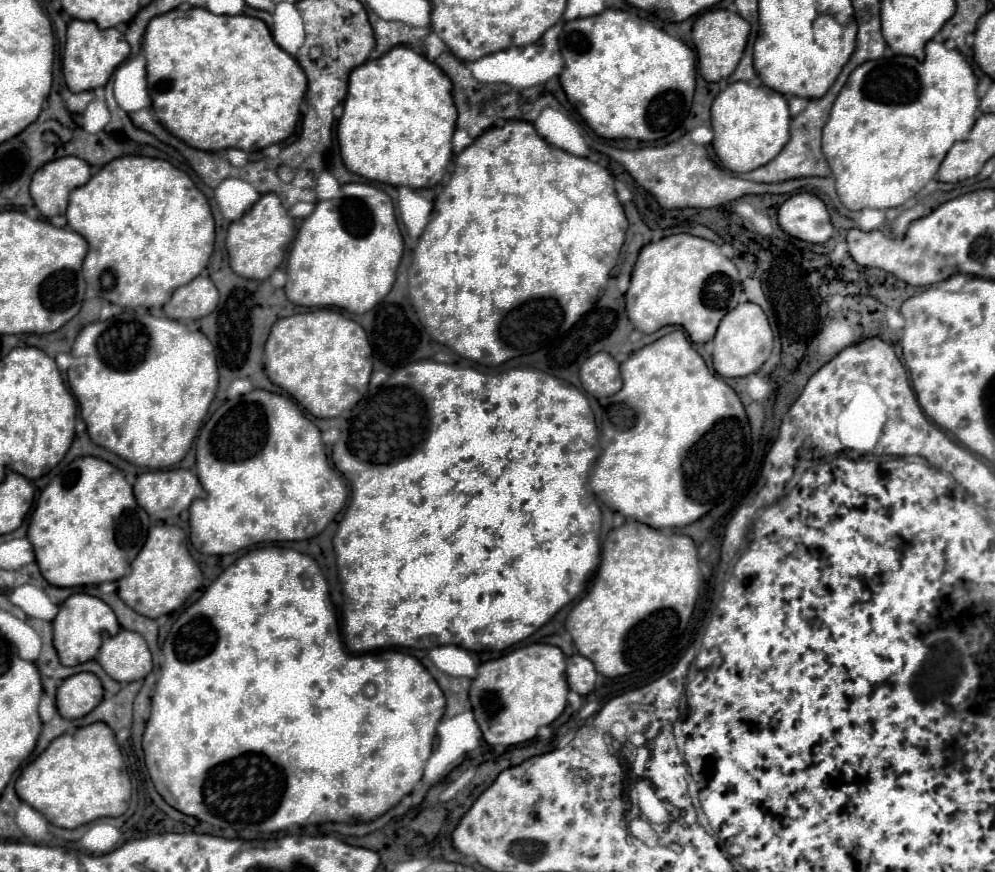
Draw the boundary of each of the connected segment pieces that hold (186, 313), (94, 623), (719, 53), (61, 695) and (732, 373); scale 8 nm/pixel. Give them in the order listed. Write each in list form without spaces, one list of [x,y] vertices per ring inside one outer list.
[[[207,274],[193,278],[193,282],[177,288],[173,298],[163,306],[167,318],[179,322],[191,322],[211,314],[217,306],[219,292]]]
[[[73,594],[61,604],[59,614],[53,620],[53,646],[63,666],[77,666],[87,660],[93,660],[103,638],[113,636],[119,630],[121,628],[115,612],[103,600],[89,594]]]
[[[707,10],[703,12],[695,24],[693,24],[693,44],[697,50],[697,60],[699,60],[699,72],[707,82],[719,82],[721,78],[729,78],[735,66],[739,64],[747,36],[749,36],[749,24],[737,14],[729,10]]]
[[[91,672],[69,676],[57,690],[57,710],[63,718],[83,718],[103,698],[103,686]]]
[[[745,302],[739,304],[721,320],[713,342],[715,342],[715,350],[713,350],[715,372],[723,378],[741,378],[755,374],[761,368],[761,364],[769,358],[773,348],[773,334],[765,312],[757,304]]]

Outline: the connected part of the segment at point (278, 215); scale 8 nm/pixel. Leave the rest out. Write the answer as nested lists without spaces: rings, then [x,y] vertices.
[[[269,192],[263,194],[257,204],[243,214],[237,222],[231,222],[229,232],[227,232],[227,252],[229,252],[229,264],[233,272],[237,272],[243,278],[253,278],[253,280],[265,280],[277,270],[277,266],[283,262],[283,256],[293,242],[295,236],[295,222],[283,208],[281,200],[277,194]]]

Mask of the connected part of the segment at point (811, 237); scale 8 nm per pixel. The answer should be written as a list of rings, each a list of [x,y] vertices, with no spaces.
[[[795,194],[779,208],[779,226],[805,242],[823,244],[831,238],[833,226],[825,204],[815,194]]]

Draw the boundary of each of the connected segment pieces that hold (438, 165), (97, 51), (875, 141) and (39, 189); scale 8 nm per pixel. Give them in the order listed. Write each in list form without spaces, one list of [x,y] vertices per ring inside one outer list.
[[[395,46],[381,58],[357,66],[349,76],[343,116],[337,124],[343,164],[373,182],[433,188],[451,162],[455,122],[451,80],[411,46]]]
[[[71,20],[67,28],[67,44],[63,56],[63,76],[69,90],[85,92],[85,90],[95,90],[99,86],[105,86],[113,70],[127,58],[129,58],[129,44],[125,42],[125,36],[117,28],[101,30],[97,28],[95,22]]]
[[[927,42],[925,54],[925,60],[919,64],[909,56],[863,62],[839,92],[831,116],[823,126],[823,154],[837,180],[837,194],[845,208],[887,210],[901,206],[937,174],[947,150],[955,142],[967,140],[979,110],[977,78],[963,54],[949,50],[943,42]]]
[[[65,156],[41,166],[31,178],[31,198],[45,218],[65,214],[69,192],[91,178],[91,168],[77,156]]]

